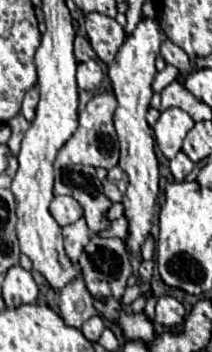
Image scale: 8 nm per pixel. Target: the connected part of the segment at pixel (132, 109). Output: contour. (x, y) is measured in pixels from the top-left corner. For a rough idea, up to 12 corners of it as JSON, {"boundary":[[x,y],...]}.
{"boundary":[[142,18],[108,68],[118,108],[118,166],[128,176],[122,203],[126,246],[150,236],[158,160],[146,112],[154,60],[166,40]]}

